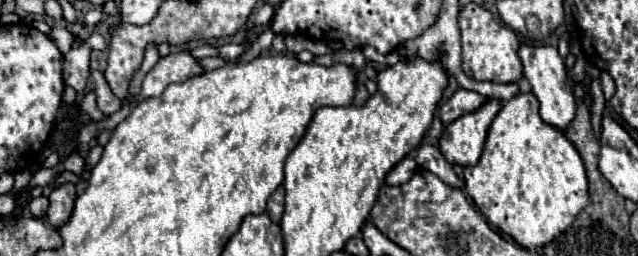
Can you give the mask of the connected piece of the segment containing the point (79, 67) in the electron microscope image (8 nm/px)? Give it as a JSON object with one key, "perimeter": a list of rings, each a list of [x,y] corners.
{"perimeter":[[[94,33],[88,41],[84,41],[80,45],[80,49],[70,49],[64,55],[64,67],[62,67],[62,75],[64,75],[64,83],[74,87],[78,93],[84,91],[86,87],[86,79],[90,75],[88,67],[90,67],[90,51],[92,47],[106,47],[106,41],[102,35]]]}

